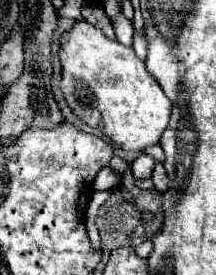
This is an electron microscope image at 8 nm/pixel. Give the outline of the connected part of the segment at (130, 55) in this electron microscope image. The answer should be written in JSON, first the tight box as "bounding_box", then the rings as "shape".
{"bounding_box":[59,21,171,151],"shape":[[[77,21],[67,33],[61,35],[59,61],[61,61],[61,91],[75,117],[79,117],[89,127],[99,129],[117,147],[125,151],[143,151],[145,147],[159,143],[159,137],[169,121],[171,101],[167,99],[163,89],[159,89],[157,81],[149,77],[145,63],[137,59],[131,47],[125,47],[119,41],[107,39],[97,27],[85,21]]]}

